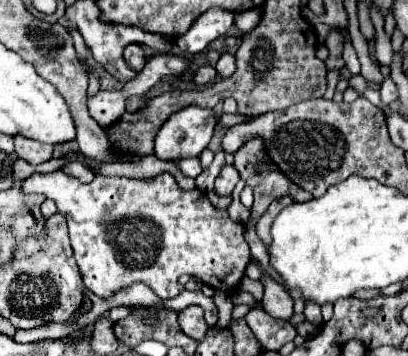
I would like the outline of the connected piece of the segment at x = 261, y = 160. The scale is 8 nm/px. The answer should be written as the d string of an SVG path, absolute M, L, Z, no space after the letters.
M251 139L251 143L243 145L243 149L235 153L235 169L255 193L255 203L251 213L253 223L267 211L271 201L283 195L293 197L293 201L297 203L311 199L311 193L299 189L297 185L291 185L291 181L287 181L287 177L283 177L279 169L271 165L271 159L263 149L263 141L259 139Z

